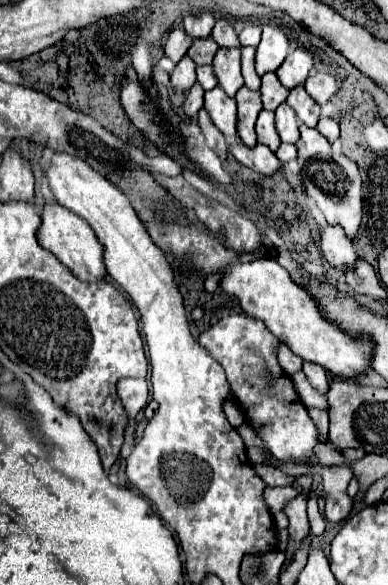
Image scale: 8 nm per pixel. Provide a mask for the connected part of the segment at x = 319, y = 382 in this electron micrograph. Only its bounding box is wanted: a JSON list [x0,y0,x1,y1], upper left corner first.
[302,363,329,395]

